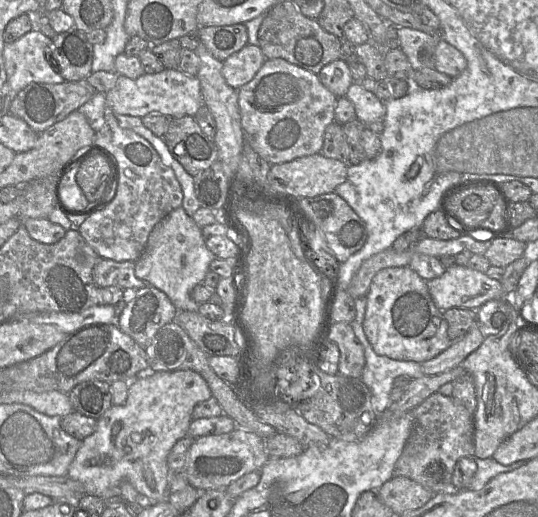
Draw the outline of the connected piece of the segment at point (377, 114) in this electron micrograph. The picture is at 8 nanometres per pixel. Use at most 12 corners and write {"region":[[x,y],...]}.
{"region":[[353,82],[345,96],[364,124],[384,120],[385,103]]}

